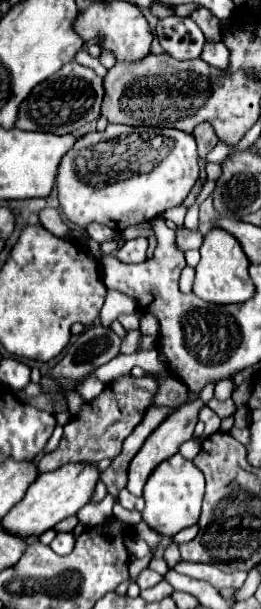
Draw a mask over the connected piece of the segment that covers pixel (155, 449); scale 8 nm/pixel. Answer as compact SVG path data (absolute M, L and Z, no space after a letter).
M194 401L192 405L184 405L176 411L172 411L164 423L160 423L160 427L156 427L156 431L152 431L152 435L148 435L148 439L144 441L142 449L136 453L136 457L132 459L130 463L130 469L128 469L128 485L126 489L132 491L132 495L142 495L142 489L144 489L144 483L148 479L148 475L154 471L156 465L160 465L164 459L172 457L174 453L178 453L180 445L184 441L188 441L192 435L194 435L194 427L198 423L198 409L202 407L204 403L202 401Z

